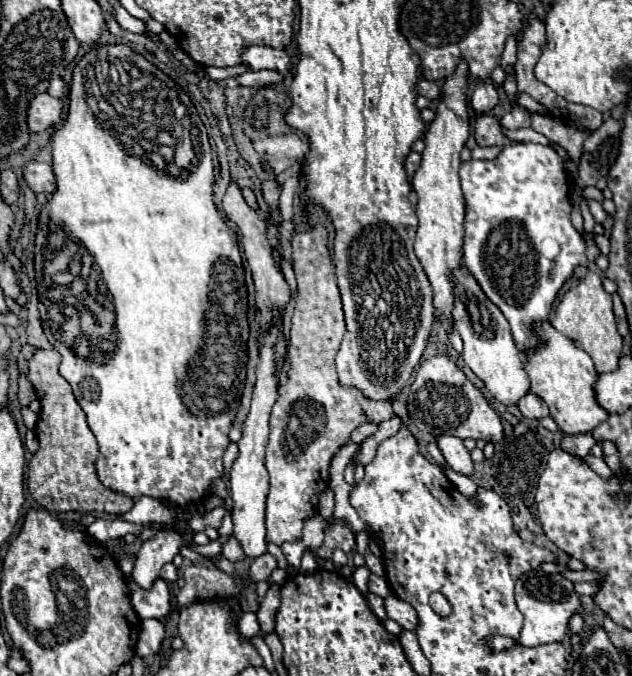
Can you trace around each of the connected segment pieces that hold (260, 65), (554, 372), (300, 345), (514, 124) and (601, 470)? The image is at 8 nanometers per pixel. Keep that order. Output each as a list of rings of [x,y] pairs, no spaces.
[[[252,45],[252,47],[246,47],[246,51],[242,51],[242,65],[246,65],[252,71],[274,69],[280,73],[288,73],[294,65],[294,57],[284,49]]]
[[[540,323],[536,327],[540,339],[546,343],[536,353],[526,353],[526,373],[530,375],[530,391],[542,397],[550,409],[550,417],[558,423],[560,431],[568,435],[592,433],[600,423],[608,419],[608,411],[602,409],[594,395],[594,383],[598,373],[588,353],[578,349],[568,337],[558,333],[550,323]]]
[[[320,225],[292,237],[298,295],[290,335],[290,379],[288,385],[278,389],[266,447],[266,469],[270,473],[266,539],[276,545],[302,539],[304,521],[318,511],[318,497],[328,489],[330,461],[336,451],[350,441],[350,433],[366,421],[382,423],[394,415],[392,401],[374,403],[358,389],[348,389],[338,383],[334,357],[346,333],[346,325],[334,263],[326,243],[328,233]]]
[[[516,105],[510,113],[506,113],[502,117],[502,127],[506,129],[520,129],[520,127],[530,127],[530,113],[522,107],[522,105]]]
[[[588,455],[584,461],[588,463],[588,467],[590,467],[592,471],[596,471],[598,475],[602,475],[604,479],[612,479],[612,477],[614,477],[612,469],[606,465],[606,461],[604,461],[604,459],[600,459],[600,457],[594,457],[594,455]]]

